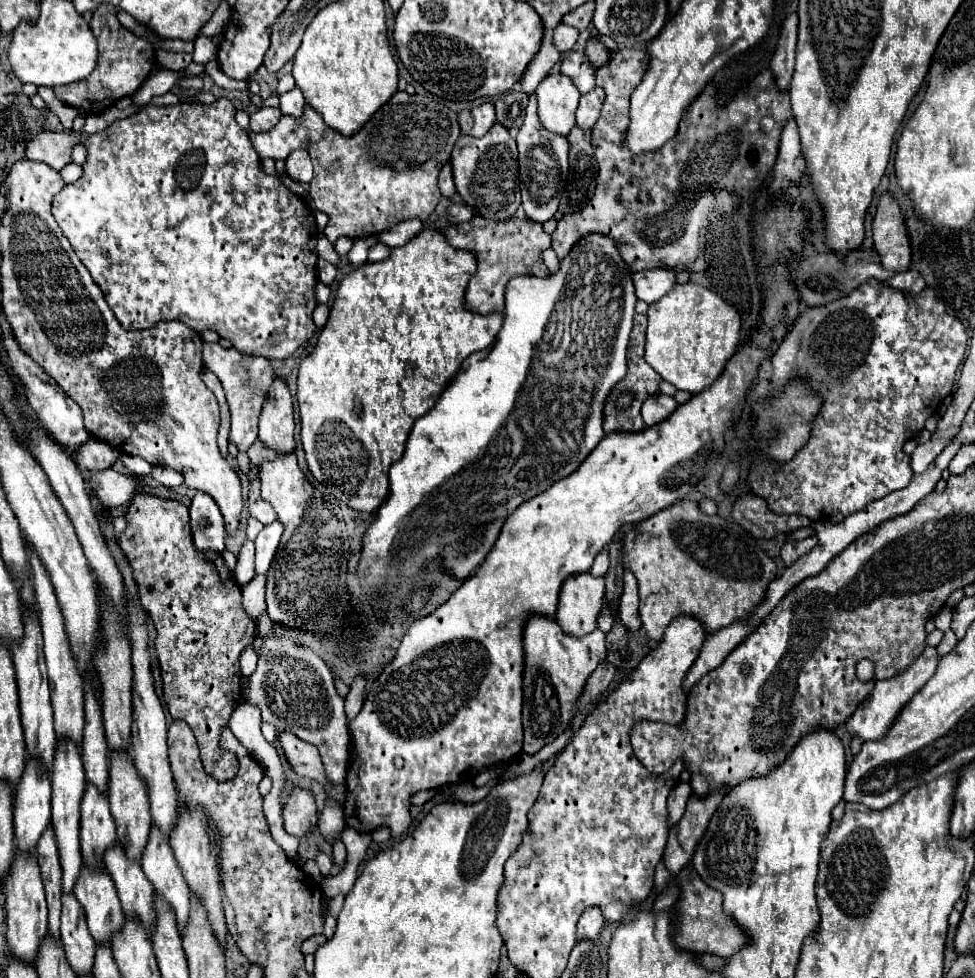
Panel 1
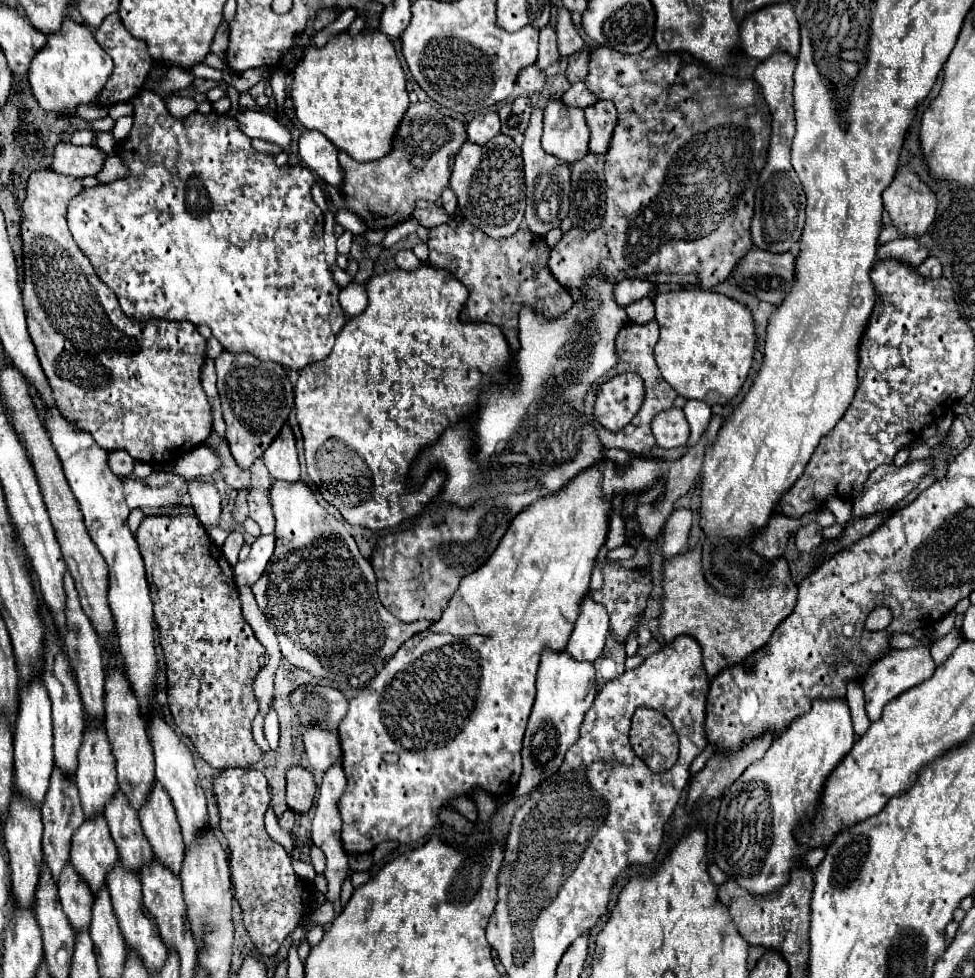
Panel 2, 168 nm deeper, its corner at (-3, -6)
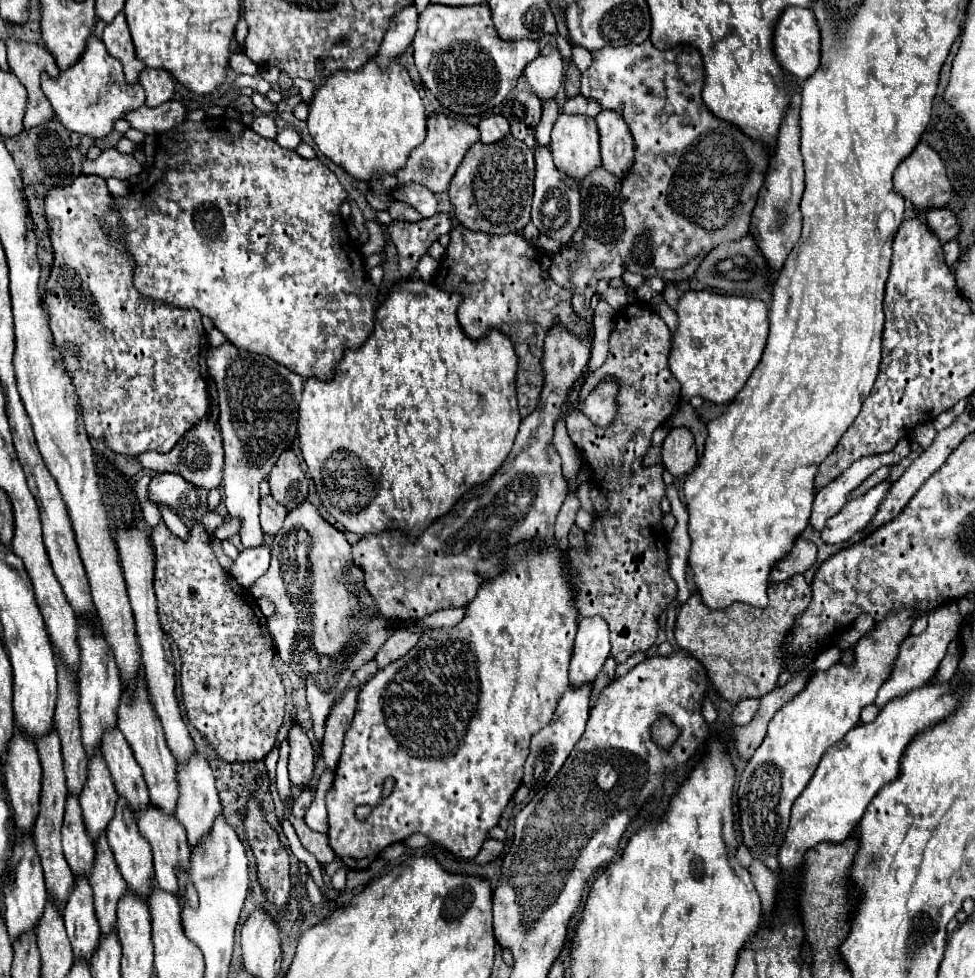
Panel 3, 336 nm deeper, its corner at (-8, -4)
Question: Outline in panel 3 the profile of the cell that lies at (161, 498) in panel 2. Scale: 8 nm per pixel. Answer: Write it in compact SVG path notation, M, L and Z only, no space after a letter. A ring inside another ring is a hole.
M154 475L148 487L148 495L152 501L168 505L180 517L190 521L200 521L200 517L208 513L208 491L204 487L186 483L182 475Z

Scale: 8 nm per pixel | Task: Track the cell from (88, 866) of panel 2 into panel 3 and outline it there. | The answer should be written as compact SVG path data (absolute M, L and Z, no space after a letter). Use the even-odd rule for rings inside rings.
M98 751L98 755L88 761L86 789L82 789L80 793L84 825L92 841L96 841L102 831L106 831L110 819L114 817L116 799L118 793L114 781L110 779L110 771L106 767L106 761L102 759L102 751Z

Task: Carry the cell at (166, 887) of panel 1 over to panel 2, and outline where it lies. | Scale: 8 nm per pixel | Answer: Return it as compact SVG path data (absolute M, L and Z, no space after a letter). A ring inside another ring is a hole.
M159 783L153 785L153 793L149 801L139 811L143 833L153 849L153 855L165 869L171 873L181 873L181 865L185 859L185 845L181 839L181 829L169 801L169 795L161 789Z

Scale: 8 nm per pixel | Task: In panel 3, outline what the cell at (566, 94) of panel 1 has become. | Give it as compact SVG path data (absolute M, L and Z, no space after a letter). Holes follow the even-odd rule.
M562 113L558 117L558 121L554 123L554 129L552 129L550 151L552 151L552 157L554 157L554 163L556 163L558 171L566 173L576 183L582 183L582 179L590 171L602 167L600 135L598 135L596 121L592 117L584 117L584 115L566 115L566 113Z

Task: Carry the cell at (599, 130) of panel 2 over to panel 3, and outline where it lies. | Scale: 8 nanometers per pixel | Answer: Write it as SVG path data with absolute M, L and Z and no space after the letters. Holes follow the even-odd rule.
M600 111L596 123L600 129L602 167L622 179L630 163L634 163L634 139L630 129L618 111Z

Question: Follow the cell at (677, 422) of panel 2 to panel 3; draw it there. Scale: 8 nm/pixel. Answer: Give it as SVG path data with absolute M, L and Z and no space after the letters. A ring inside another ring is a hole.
M676 427L668 433L664 447L662 447L662 463L674 475L682 477L688 475L696 467L698 455L694 447L694 437L690 429Z

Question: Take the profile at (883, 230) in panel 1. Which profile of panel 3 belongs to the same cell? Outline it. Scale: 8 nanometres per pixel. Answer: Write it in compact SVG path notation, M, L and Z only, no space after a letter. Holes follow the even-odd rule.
M918 143L910 157L898 165L894 173L894 189L916 207L944 207L952 197L952 183L946 175L944 161L928 143Z

